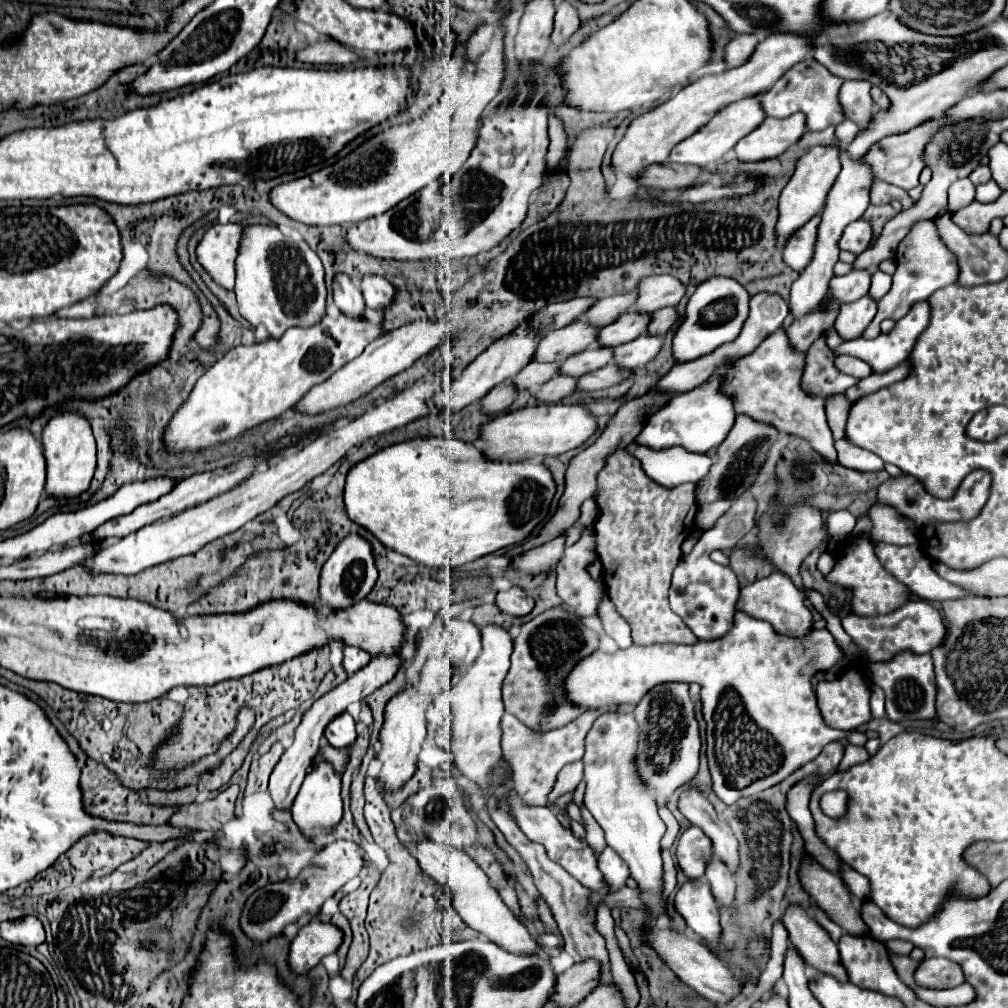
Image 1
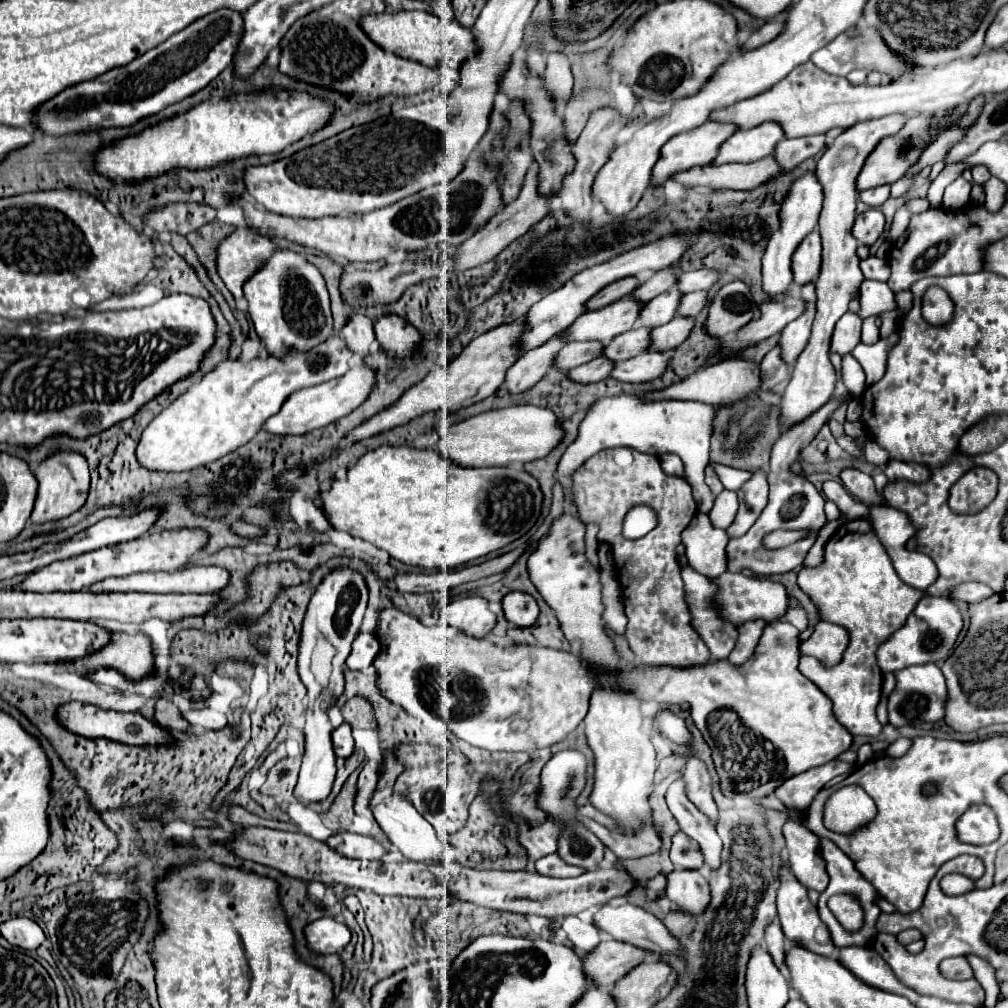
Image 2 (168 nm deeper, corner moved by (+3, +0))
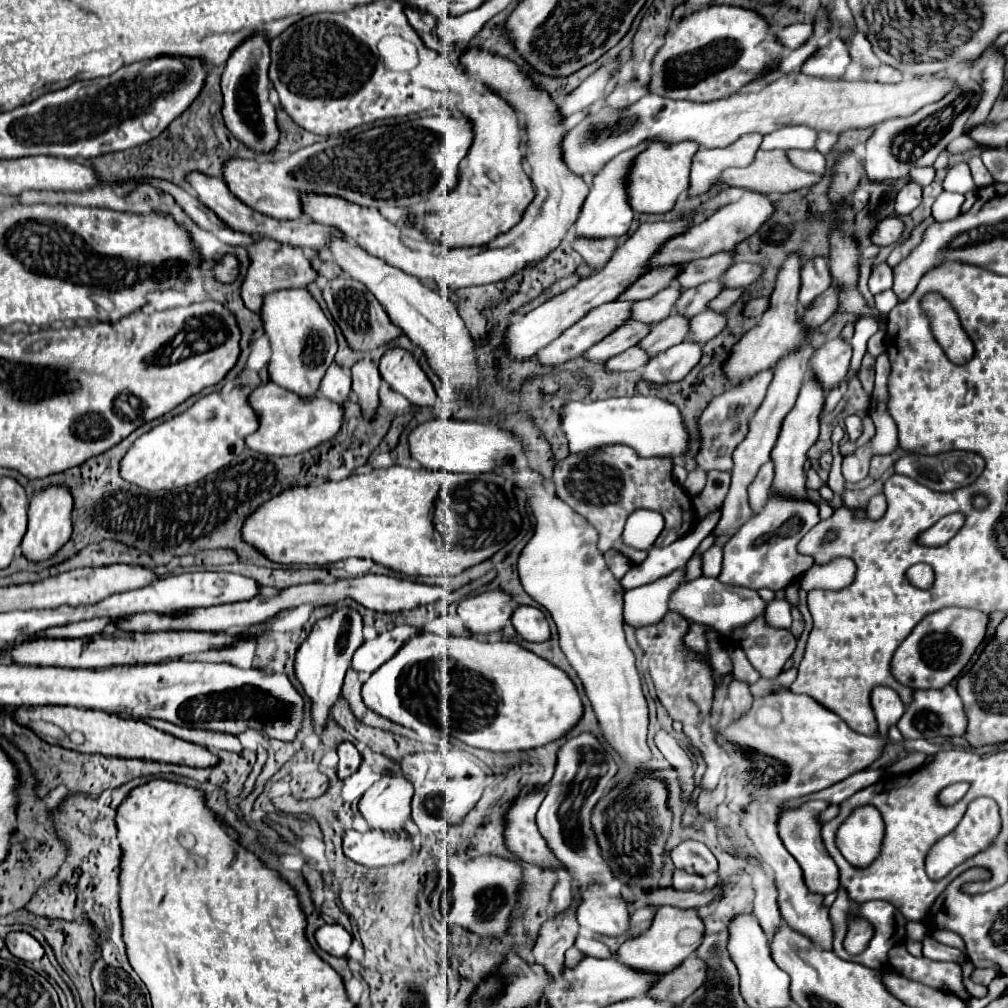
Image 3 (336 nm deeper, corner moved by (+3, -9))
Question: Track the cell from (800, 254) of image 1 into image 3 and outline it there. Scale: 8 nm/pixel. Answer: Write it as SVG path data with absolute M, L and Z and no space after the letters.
M814 257L802 265L802 285L800 285L800 303L806 307L830 287L830 269L824 257Z

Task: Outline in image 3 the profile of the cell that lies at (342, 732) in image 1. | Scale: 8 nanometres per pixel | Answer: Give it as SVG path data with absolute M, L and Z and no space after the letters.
M344 741L338 745L338 779L346 779L350 777L362 763L362 757L358 753L358 749L354 747L354 743Z

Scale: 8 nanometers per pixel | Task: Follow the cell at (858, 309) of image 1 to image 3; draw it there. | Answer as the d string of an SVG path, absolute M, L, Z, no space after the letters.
M842 337L824 343L812 357L810 371L816 375L824 391L842 383L852 359L852 345Z

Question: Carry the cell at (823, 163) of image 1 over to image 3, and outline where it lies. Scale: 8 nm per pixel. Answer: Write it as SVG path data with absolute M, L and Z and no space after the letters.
M790 253L790 257L786 257L786 261L782 263L782 267L778 271L776 285L770 295L770 305L768 305L766 313L760 317L758 325L754 329L750 329L734 345L730 359L724 363L724 373L730 377L732 383L748 379L762 369L774 367L780 357L794 351L796 347L800 347L806 341L808 329L804 329L798 323L798 289L800 289L800 253Z

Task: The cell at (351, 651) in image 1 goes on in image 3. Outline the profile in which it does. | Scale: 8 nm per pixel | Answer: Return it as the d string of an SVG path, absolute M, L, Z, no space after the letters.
M394 627L386 633L380 633L376 639L366 641L362 647L358 647L358 653L354 653L352 659L352 669L362 673L362 675L370 675L374 673L382 663L386 663L402 645L408 637L412 637L414 633L418 633L418 629L414 627Z

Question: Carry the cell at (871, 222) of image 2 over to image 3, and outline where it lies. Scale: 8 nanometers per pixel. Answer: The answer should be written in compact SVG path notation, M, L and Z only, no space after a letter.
M896 217L882 219L882 221L878 221L878 225L874 227L874 231L870 233L870 243L878 245L878 247L896 243L896 241L900 239L902 229L904 229L904 225L902 225L900 219L896 219Z

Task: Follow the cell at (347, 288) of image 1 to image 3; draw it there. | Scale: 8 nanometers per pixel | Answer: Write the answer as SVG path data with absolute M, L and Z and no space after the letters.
M358 359L352 365L352 391L358 395L362 411L366 417L372 417L378 407L378 387L380 387L380 371L378 365L370 359Z

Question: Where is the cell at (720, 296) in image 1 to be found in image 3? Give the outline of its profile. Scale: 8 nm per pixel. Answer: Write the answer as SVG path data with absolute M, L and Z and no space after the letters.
M754 297L754 299L748 299L748 301L744 303L742 313L746 313L746 317L760 317L760 315L766 311L766 305L768 305L766 299Z

